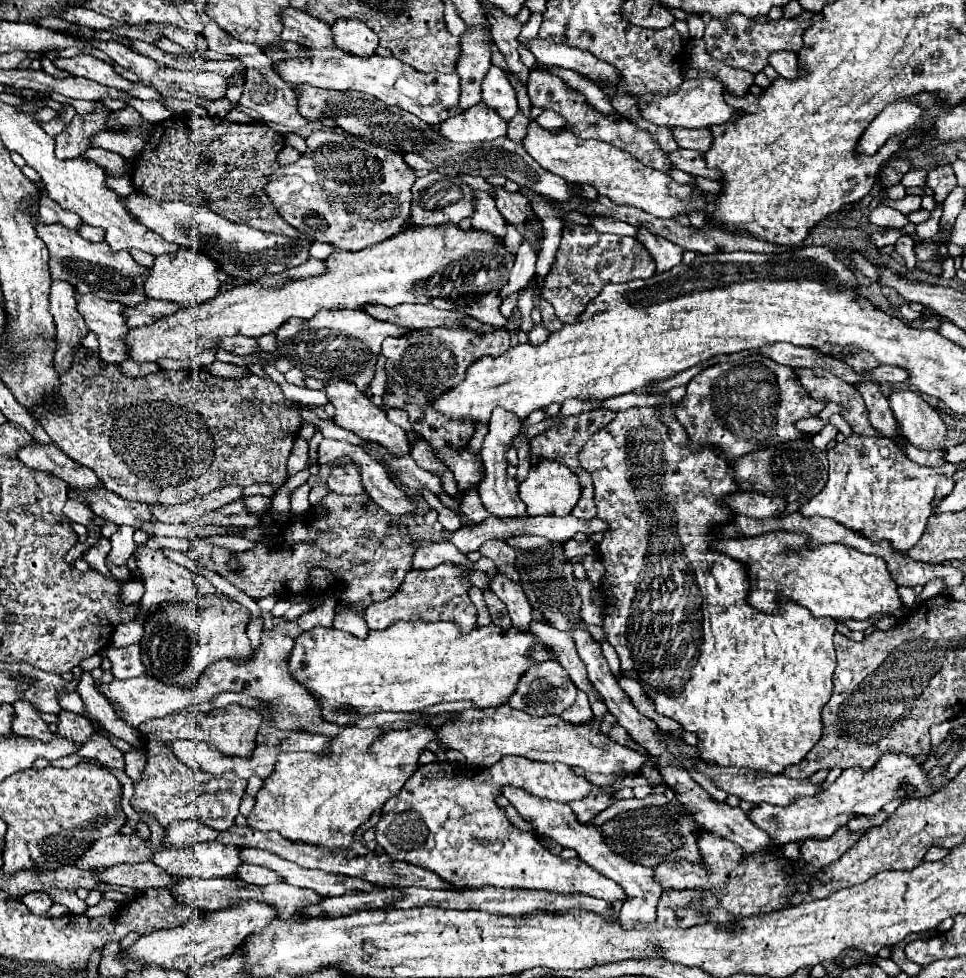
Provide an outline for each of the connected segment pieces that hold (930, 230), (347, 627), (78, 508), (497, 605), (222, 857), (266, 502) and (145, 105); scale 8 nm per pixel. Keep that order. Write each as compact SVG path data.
M942 202L938 204L938 208L936 208L936 210L930 214L930 218L928 218L926 222L922 222L922 224L916 224L916 230L914 230L914 234L916 234L918 238L933 239L938 234L940 218L942 218Z
M338 612L334 616L334 628L348 632L356 638L366 638L370 634L370 628L366 624L366 620L362 616L358 616L356 612Z
M68 500L66 502L64 516L68 516L74 522L80 522L80 524L86 524L86 526L92 528L92 522L90 520L92 520L94 514L90 514L90 510L84 504L78 504L78 500Z
M490 590L484 592L484 600L486 600L486 606L490 610L492 622L502 624L502 628L510 628L510 616L508 616L506 606L502 604L502 600L498 600L498 596L494 596Z
M152 838L148 840L148 848L152 852L150 862L158 864L162 870L166 870L170 876L190 876L190 878L222 878L222 876L232 876L236 868L242 864L240 862L240 848L236 846L226 846L220 842L200 842L188 848L164 848Z
M256 495L246 498L243 497L242 499L244 500L246 508L250 508L250 512L262 514L264 510L270 508L270 498L266 498L266 496Z
M132 97L126 102L135 108L146 121L156 124L172 117L172 113L155 100L140 100Z

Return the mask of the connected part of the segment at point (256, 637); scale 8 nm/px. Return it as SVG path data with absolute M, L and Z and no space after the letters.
M252 616L250 624L248 624L248 638L252 642L252 648L256 648L258 644L262 644L262 638L260 638L262 636L262 626L264 626L264 620Z

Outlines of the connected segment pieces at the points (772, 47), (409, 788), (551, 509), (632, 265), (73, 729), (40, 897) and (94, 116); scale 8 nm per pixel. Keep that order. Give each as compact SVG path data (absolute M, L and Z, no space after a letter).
M804 12L800 18L792 18L792 20L764 18L764 20L754 20L754 24L750 24L750 20L746 20L744 16L734 16L734 20L730 20L730 24L726 26L722 24L722 20L710 20L706 24L706 32L702 40L706 42L706 50L710 52L710 56L714 56L716 60L758 74L764 70L764 66L768 66L770 54L778 50L790 50L798 54L804 48L802 34L806 32L806 26L810 28L814 24L814 18L822 18L822 14Z
M504 756L500 762L486 770L472 770L466 764L456 762L432 762L420 766L414 776L402 786L402 792L391 797L382 808L380 824L376 824L376 842L386 850L386 854L394 860L404 860L414 866L428 868L436 872L446 882L458 888L482 888L482 886L498 886L498 888L526 888L526 890L550 890L550 892L582 892L594 898L602 898L606 902L624 902L626 892L610 878L602 876L594 868L590 868L584 860L576 858L560 858L546 848L542 848L540 840L524 830L514 828L504 810L498 808L496 796L502 794L502 786L514 784L516 788L526 788L534 792L534 796L546 796L550 800L570 802L582 800L586 792L590 792L592 784L576 776L566 764L534 764L532 760L522 760L522 756Z
M542 460L518 488L528 516L568 516L578 502L580 484L562 464Z
M566 224L562 232L562 242L556 252L556 268L546 276L546 286L542 288L542 296L556 308L556 316L566 324L576 324L578 316L586 310L586 304L594 300L606 284L622 284L634 278L650 278L654 276L654 260L650 260L650 252L642 248L642 244L634 238L614 236L614 234L600 234L590 226L580 224Z
M62 710L58 714L58 736L68 738L76 744L86 744L94 732L96 730L88 718L82 718L82 716L66 712L66 710Z
M32 892L26 898L22 898L22 902L28 906L28 910L32 910L34 914L40 914L40 916L44 916L50 910L50 906L54 904L52 898L46 896L46 892Z
M98 104L94 108L94 112L80 116L76 114L72 118L70 124L66 124L64 134L54 136L56 140L56 158L60 160L68 160L68 158L78 158L82 156L88 148L92 148L90 144L90 136L96 136L100 132L108 132L108 116L112 114L110 108L106 108L104 104Z

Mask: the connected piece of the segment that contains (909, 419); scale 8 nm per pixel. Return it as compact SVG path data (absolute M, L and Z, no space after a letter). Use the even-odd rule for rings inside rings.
M896 390L888 396L890 408L902 428L904 438L920 450L944 450L946 426L940 414L918 394Z

